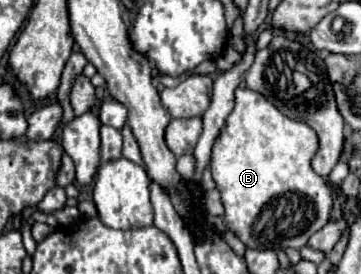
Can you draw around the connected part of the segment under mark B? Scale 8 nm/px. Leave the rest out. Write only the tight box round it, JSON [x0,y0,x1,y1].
[207,88,333,248]

